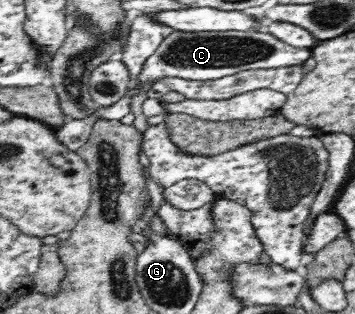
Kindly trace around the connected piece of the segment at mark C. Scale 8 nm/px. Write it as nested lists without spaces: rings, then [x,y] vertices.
[[[261,30],[226,32],[182,32],[172,31],[151,57],[147,58],[139,74],[139,83],[127,90],[125,96],[109,107],[97,106],[97,114],[107,120],[120,120],[130,114],[132,98],[142,92],[148,84],[154,84],[160,78],[180,78],[191,81],[216,80],[243,70],[271,69],[302,65],[312,56],[312,50],[293,47],[278,40],[274,35]]]

